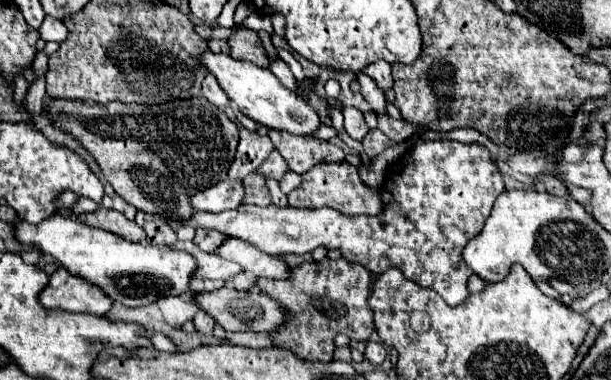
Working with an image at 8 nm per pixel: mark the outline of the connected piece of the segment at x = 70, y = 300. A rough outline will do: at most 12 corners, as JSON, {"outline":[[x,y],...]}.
{"outline":[[57,269],[39,303],[67,313],[105,315],[99,287]]}

